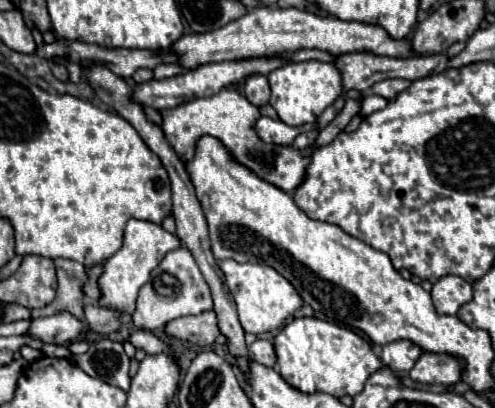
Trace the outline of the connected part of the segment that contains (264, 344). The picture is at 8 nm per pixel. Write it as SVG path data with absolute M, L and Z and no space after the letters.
M257 339L249 349L251 349L251 355L257 363L261 363L265 367L275 367L275 361L277 361L275 359L275 349L269 341L259 341Z

